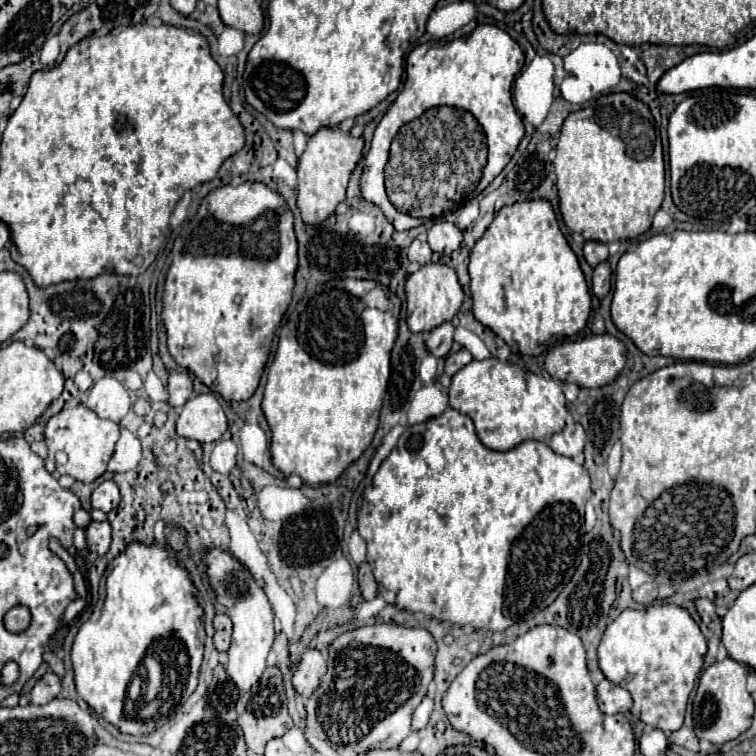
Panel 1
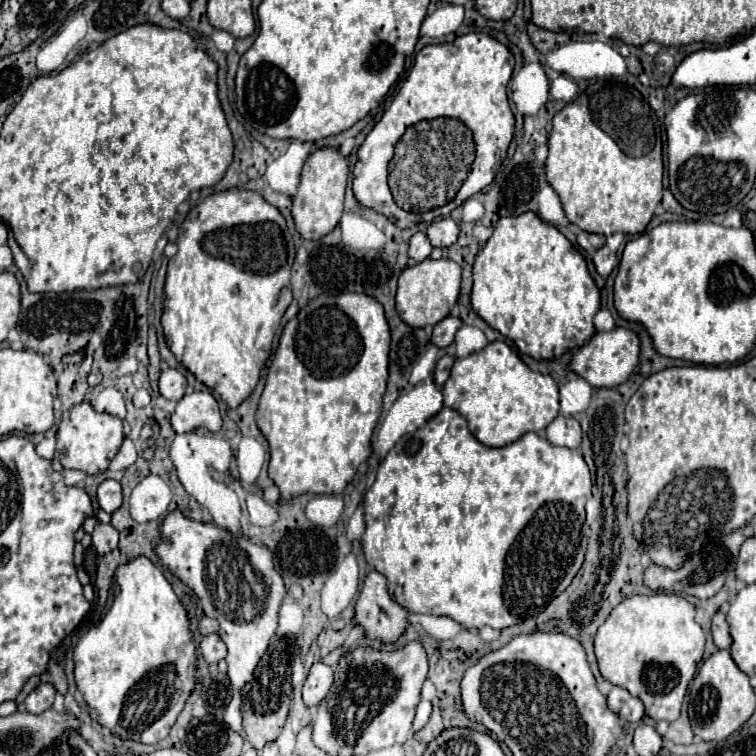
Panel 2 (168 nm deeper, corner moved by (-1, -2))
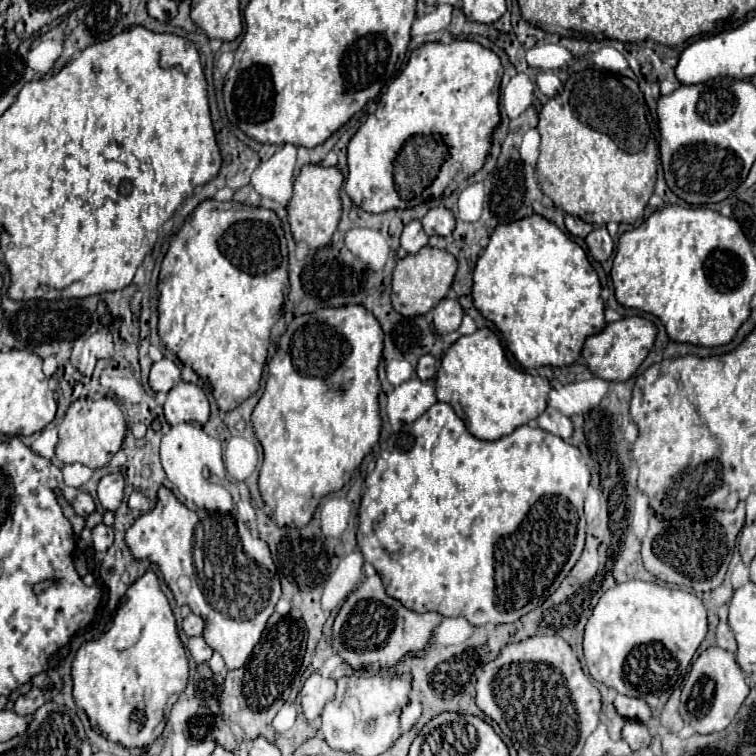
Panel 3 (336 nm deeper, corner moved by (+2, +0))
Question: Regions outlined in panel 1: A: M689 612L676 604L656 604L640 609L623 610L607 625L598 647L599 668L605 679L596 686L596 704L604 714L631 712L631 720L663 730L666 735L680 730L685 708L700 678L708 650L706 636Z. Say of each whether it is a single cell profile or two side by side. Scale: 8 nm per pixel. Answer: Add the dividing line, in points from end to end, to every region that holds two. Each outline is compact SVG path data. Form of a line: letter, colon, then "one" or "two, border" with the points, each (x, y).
A: two, border (605, 679), (609, 679), (621, 686), (630, 695), (632, 700), (630, 710)

